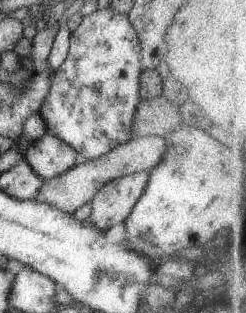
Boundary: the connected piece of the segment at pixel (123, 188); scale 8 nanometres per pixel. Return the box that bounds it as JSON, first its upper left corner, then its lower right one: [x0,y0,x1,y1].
[89,171,149,231]

